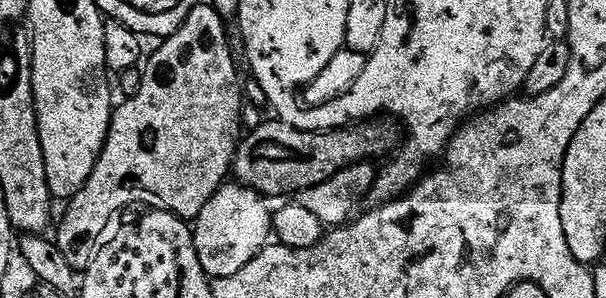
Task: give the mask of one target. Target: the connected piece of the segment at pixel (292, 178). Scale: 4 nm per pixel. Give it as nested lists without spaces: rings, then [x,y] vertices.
[[[279,119],[271,120],[258,126],[245,141],[243,138],[239,142],[231,168],[239,184],[268,199],[284,197],[287,193],[299,195],[304,189],[324,183],[350,165],[375,162],[375,157],[386,156],[402,141],[401,126],[392,119],[368,119],[319,133],[295,129]]]

